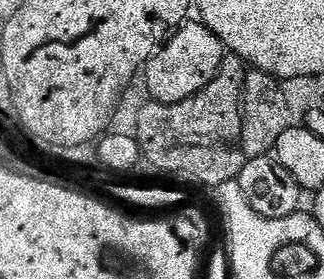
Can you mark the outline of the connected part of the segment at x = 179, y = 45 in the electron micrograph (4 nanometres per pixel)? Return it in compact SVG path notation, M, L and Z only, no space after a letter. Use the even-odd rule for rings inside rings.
M201 21L183 23L159 46L144 68L151 100L156 103L188 101L188 97L200 93L204 85L214 80L227 54L226 47L216 33L209 31Z

